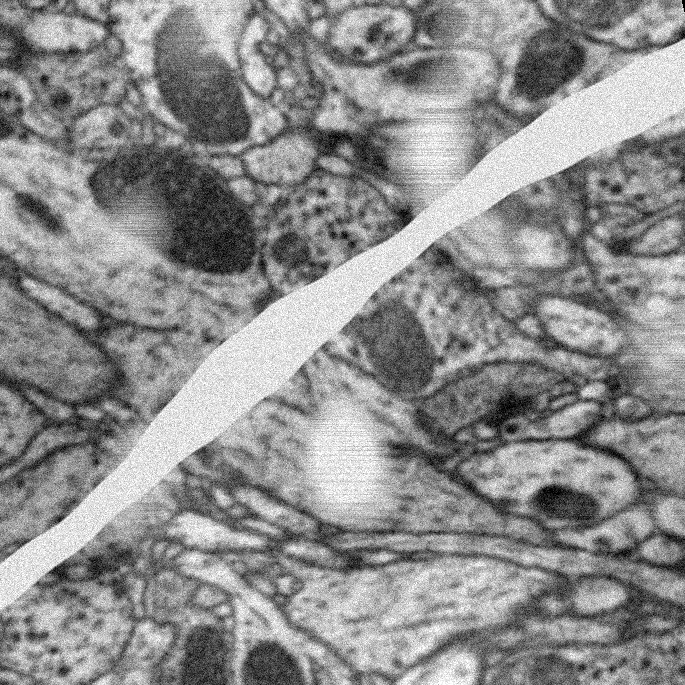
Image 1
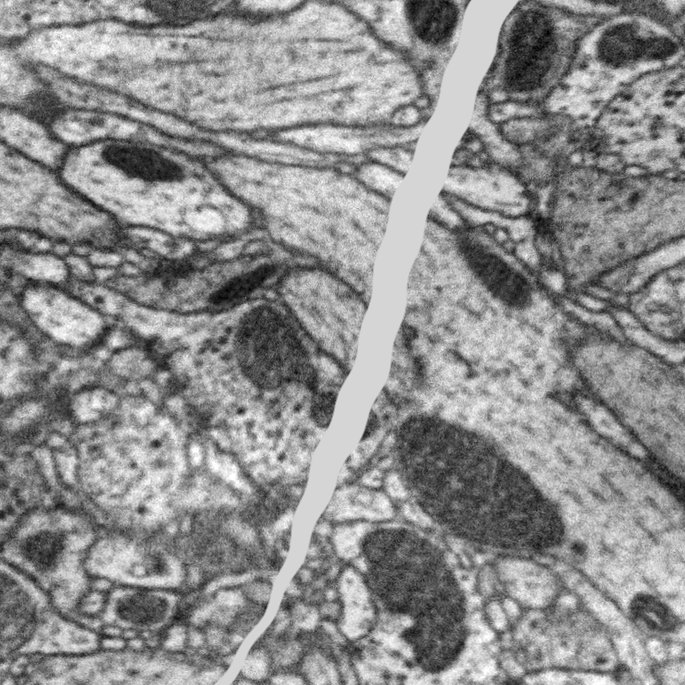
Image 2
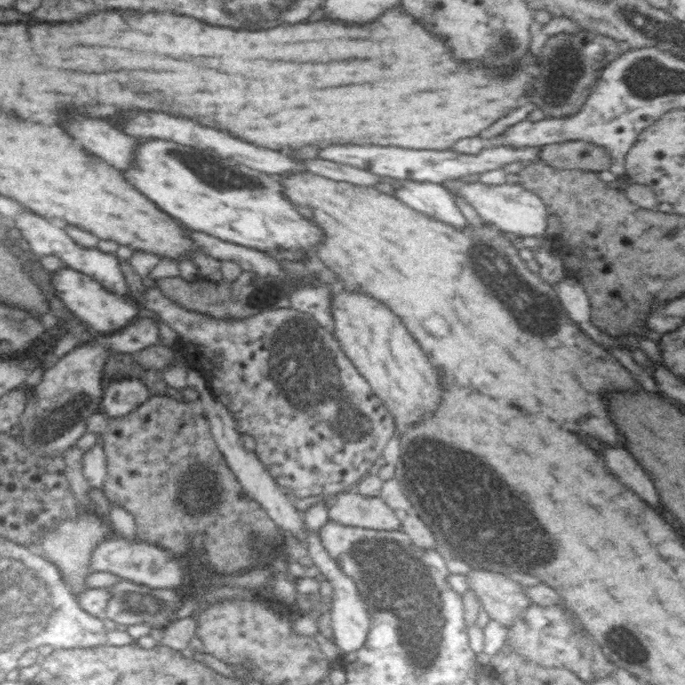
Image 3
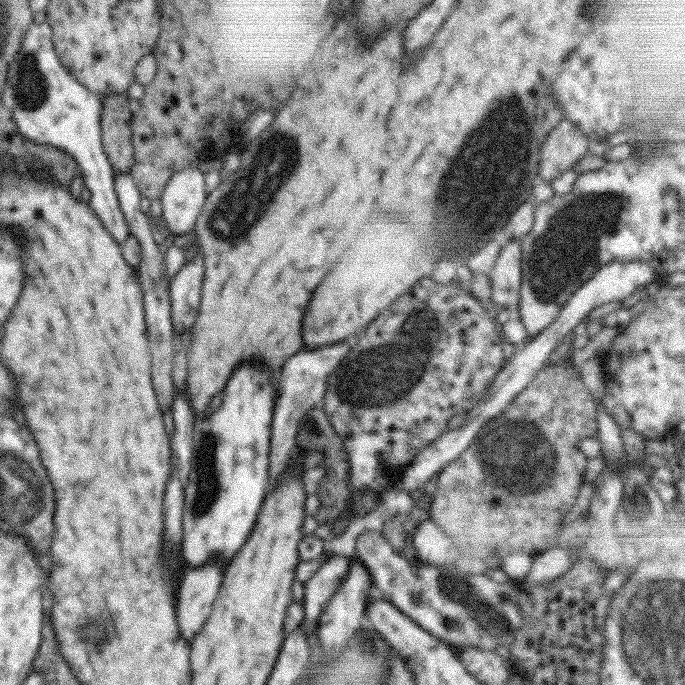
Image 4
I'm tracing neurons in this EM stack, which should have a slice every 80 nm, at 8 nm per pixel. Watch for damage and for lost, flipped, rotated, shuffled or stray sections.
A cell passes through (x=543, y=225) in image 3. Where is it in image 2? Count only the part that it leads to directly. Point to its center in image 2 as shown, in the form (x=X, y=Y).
(x=491, y=188)

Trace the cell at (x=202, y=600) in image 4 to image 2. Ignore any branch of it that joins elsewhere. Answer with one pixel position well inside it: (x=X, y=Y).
(x=25, y=136)

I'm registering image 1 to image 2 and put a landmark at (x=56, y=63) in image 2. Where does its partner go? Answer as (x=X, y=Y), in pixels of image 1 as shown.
(x=655, y=596)

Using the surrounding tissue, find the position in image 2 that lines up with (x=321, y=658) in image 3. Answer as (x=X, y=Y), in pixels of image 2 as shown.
(x=332, y=653)

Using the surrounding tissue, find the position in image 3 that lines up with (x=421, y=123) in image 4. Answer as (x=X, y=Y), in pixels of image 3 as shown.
(x=543, y=461)

